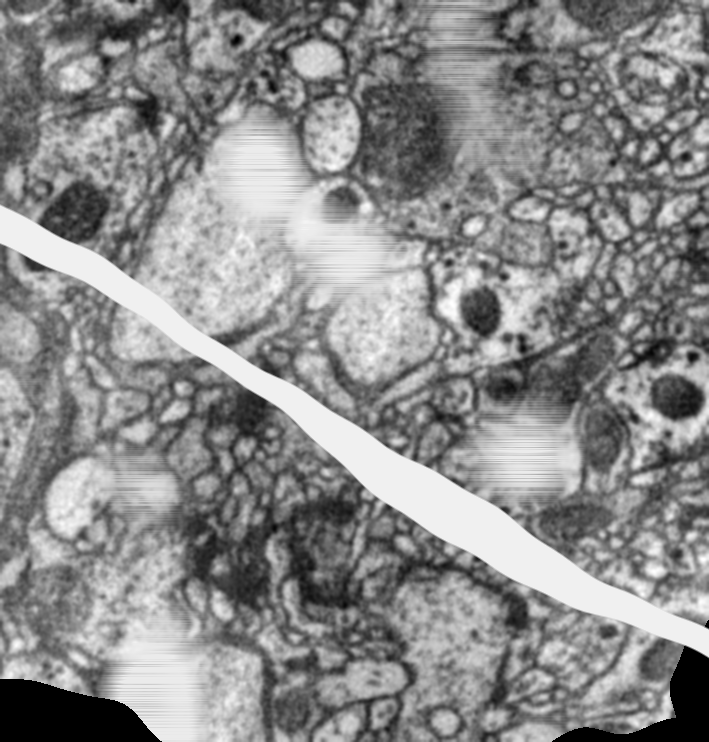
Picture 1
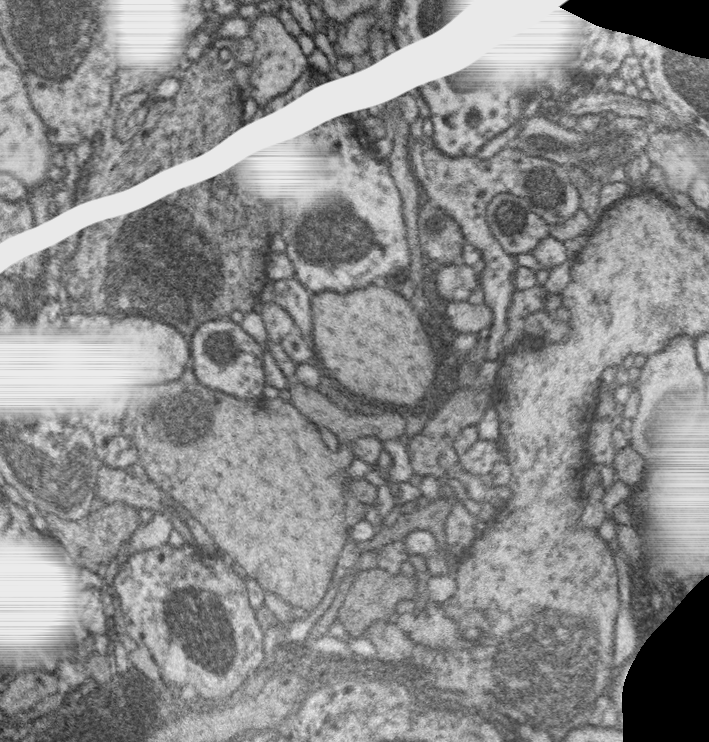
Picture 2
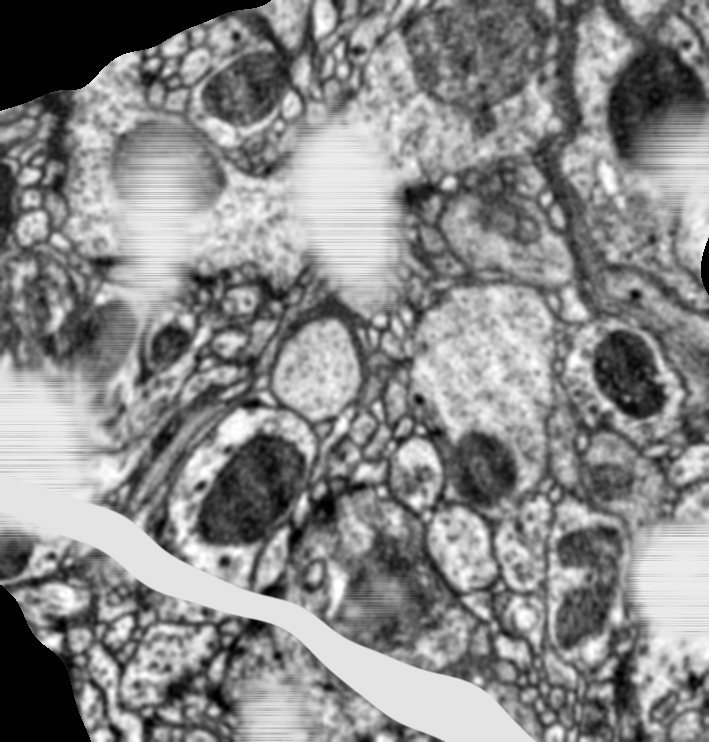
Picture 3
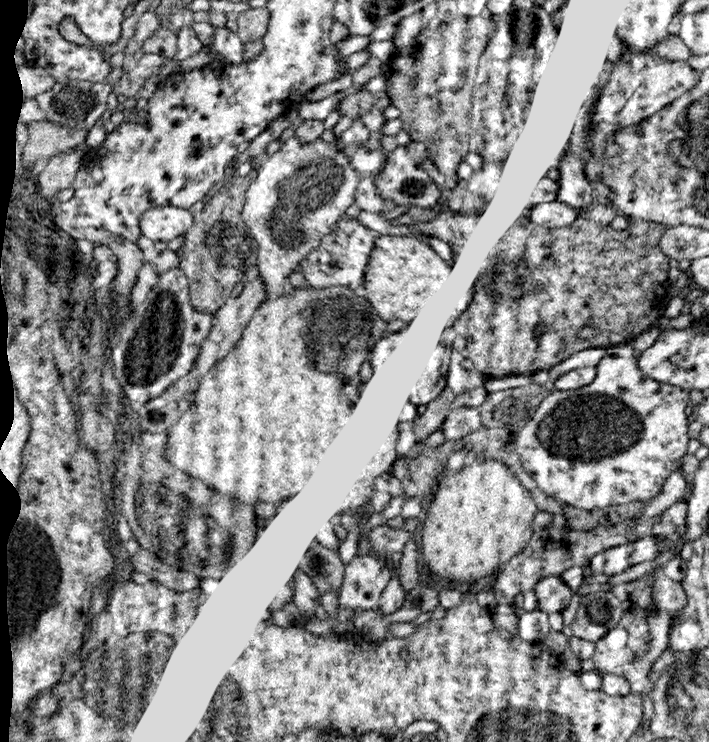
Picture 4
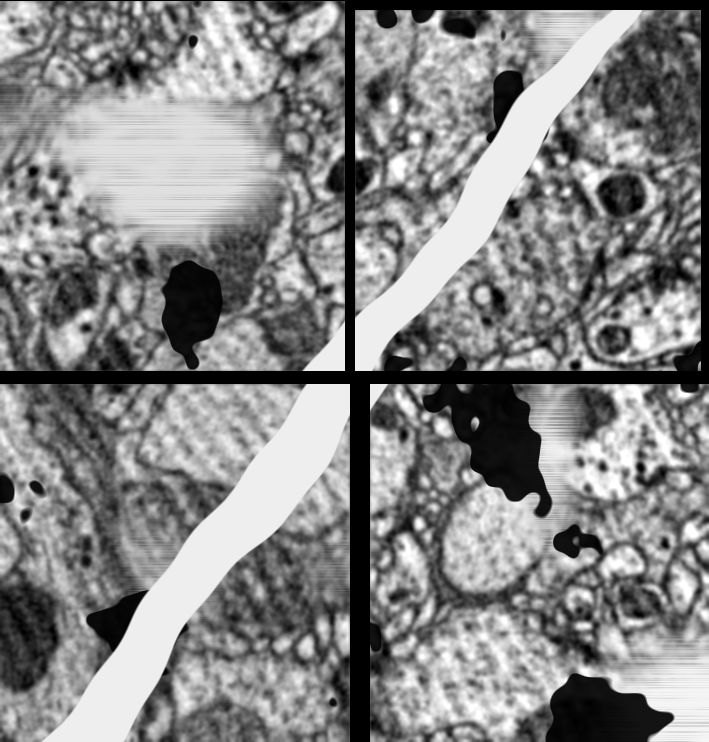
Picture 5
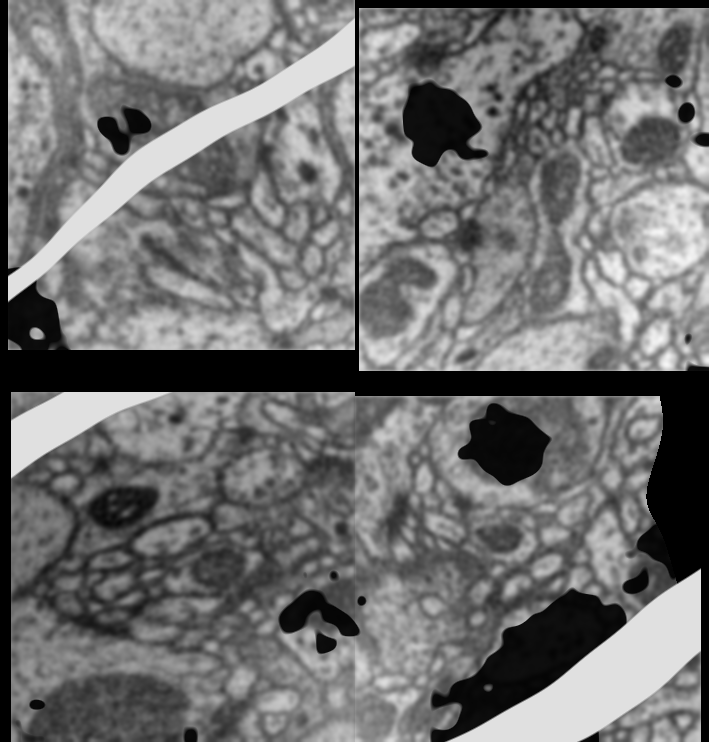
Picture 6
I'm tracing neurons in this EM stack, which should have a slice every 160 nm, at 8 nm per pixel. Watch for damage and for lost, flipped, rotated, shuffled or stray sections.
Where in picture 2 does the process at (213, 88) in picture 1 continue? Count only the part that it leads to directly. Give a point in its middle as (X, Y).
(113, 484)

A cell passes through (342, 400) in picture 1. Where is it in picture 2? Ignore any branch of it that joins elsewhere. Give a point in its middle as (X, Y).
(316, 406)

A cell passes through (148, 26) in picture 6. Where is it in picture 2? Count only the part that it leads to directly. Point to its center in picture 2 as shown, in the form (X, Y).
(259, 473)

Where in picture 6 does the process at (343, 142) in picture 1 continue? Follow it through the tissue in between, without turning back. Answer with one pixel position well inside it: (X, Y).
(663, 232)

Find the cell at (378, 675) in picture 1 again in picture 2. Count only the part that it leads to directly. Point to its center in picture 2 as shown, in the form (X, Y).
(672, 398)

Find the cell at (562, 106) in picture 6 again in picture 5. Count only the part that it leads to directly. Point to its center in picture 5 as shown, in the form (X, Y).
(263, 116)

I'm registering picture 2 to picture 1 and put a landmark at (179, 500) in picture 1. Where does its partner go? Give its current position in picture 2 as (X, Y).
(472, 545)

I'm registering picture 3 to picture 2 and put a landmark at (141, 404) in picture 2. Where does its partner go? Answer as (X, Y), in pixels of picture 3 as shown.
(500, 527)

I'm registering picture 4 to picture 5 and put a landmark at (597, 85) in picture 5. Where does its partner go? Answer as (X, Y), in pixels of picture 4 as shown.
(645, 148)

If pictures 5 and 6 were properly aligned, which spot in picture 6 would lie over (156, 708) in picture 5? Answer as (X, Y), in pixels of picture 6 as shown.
(42, 217)

